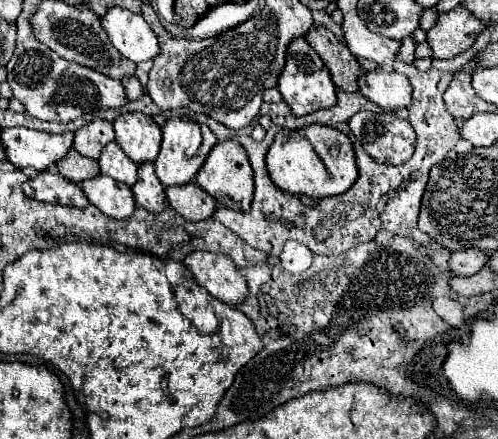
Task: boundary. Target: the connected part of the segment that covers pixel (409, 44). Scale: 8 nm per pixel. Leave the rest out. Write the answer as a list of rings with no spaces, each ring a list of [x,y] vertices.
[[[403,38],[401,40],[401,50],[397,52],[397,60],[399,62],[413,62],[415,60],[415,42],[413,40],[409,40],[409,38]]]

